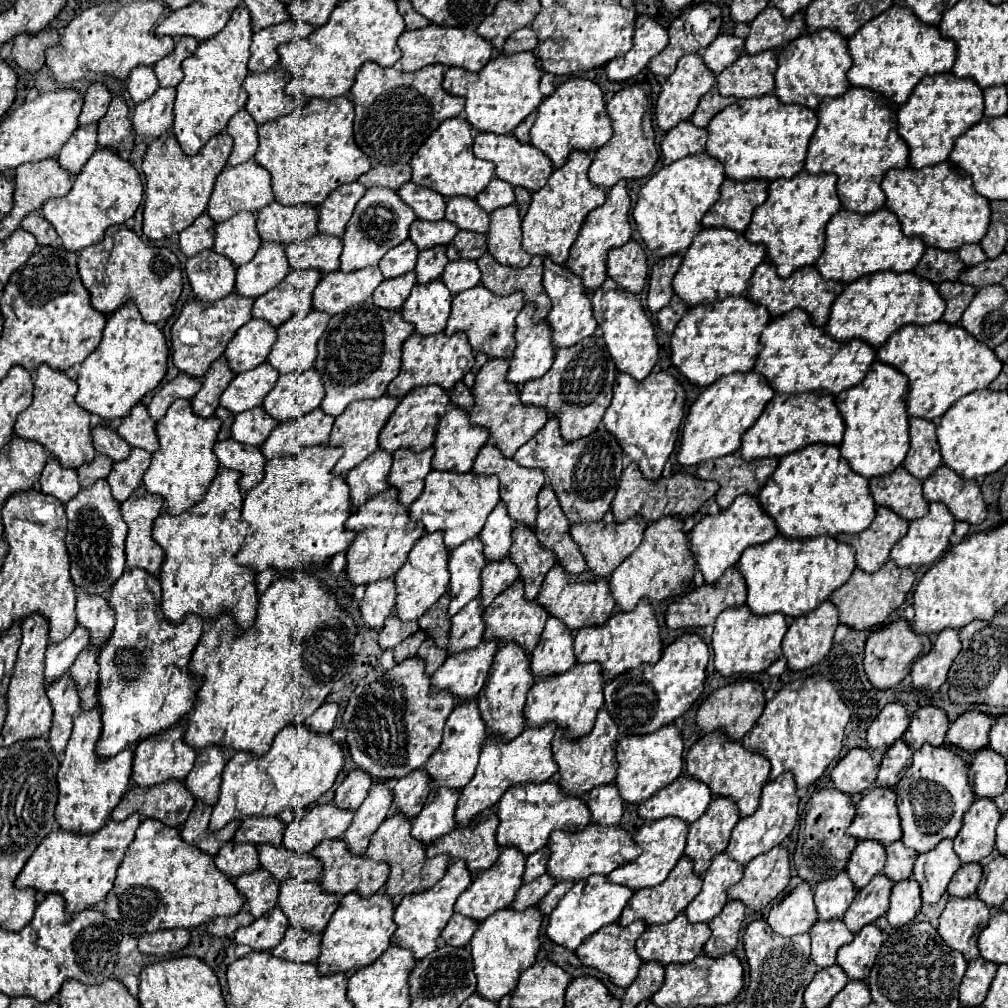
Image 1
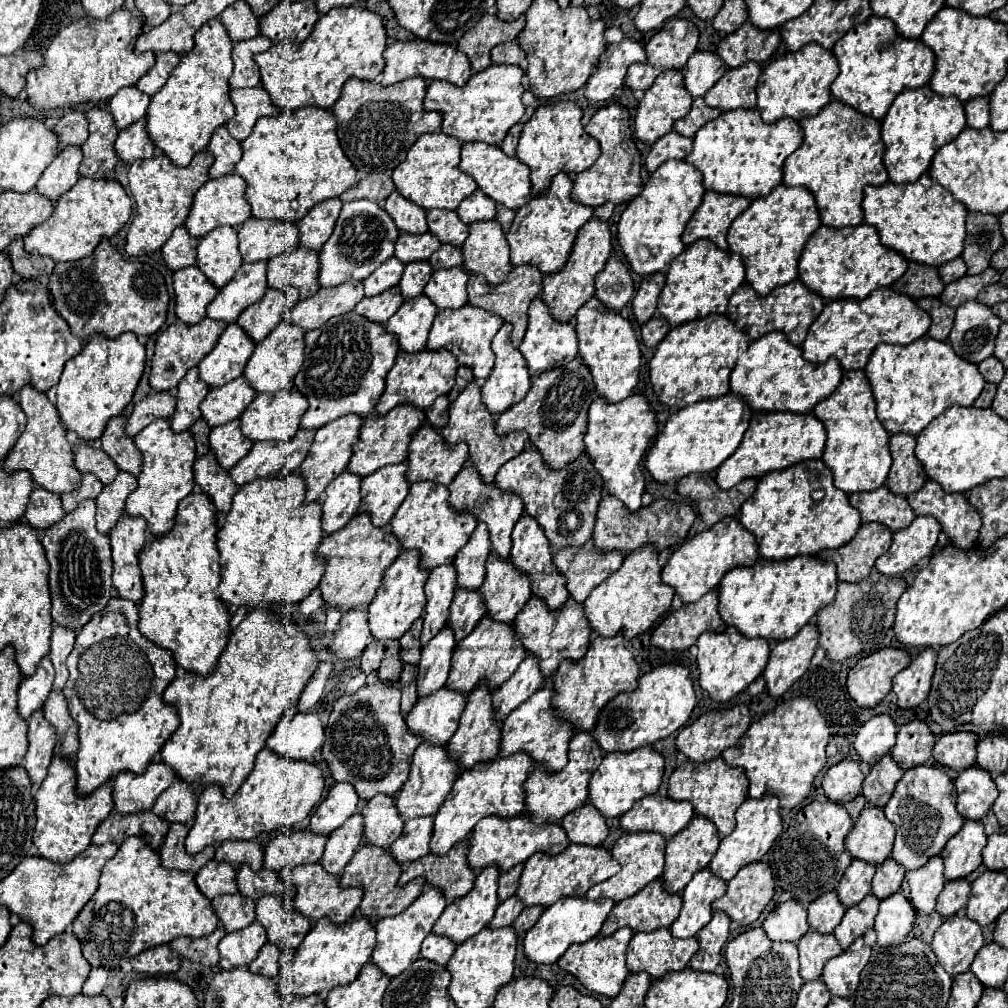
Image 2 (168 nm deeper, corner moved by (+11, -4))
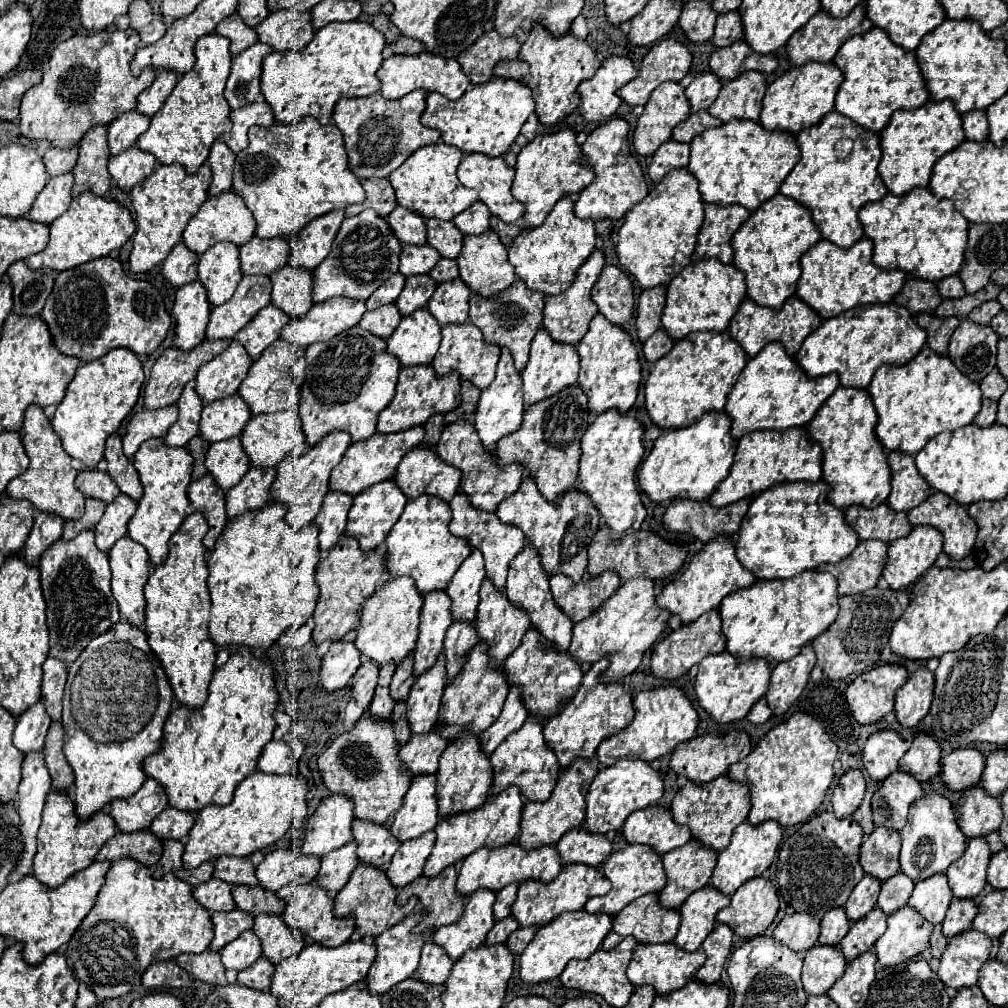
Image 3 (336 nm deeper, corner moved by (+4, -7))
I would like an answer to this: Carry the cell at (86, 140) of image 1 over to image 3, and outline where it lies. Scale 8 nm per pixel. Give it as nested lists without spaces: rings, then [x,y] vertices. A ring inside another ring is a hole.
[[[72,173],[60,175],[60,179],[50,179],[46,187],[40,191],[38,199],[34,201],[26,217],[34,223],[50,225],[56,217],[60,217],[68,209],[72,201],[70,189],[72,189]]]

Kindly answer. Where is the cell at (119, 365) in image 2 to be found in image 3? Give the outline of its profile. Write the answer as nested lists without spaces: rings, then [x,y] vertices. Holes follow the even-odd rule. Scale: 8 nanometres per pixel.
[[[116,349],[92,363],[82,363],[52,419],[52,427],[62,439],[66,453],[80,459],[88,469],[94,469],[104,457],[104,441],[118,431],[120,423],[134,409],[142,383],[142,365],[132,351]]]

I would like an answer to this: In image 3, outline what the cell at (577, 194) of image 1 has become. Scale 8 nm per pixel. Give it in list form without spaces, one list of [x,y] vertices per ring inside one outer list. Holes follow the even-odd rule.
[[[564,197],[556,203],[550,215],[538,229],[522,231],[512,247],[508,249],[508,259],[516,267],[518,277],[532,291],[540,291],[544,295],[558,295],[572,285],[578,267],[592,255],[596,245],[594,221],[576,219],[574,203],[570,197]]]

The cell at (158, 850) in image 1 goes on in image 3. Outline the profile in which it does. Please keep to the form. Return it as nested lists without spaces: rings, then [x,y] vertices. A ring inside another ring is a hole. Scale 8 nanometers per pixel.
[[[120,859],[110,865],[106,881],[98,893],[96,905],[82,919],[74,937],[66,945],[66,961],[72,967],[78,983],[84,983],[98,1001],[122,997],[132,991],[140,981],[142,973],[156,961],[170,961],[182,953],[204,953],[212,941],[212,921],[208,911],[192,897],[192,887],[176,879],[174,875],[164,875],[164,879],[154,879],[146,867],[132,863],[130,859]]]

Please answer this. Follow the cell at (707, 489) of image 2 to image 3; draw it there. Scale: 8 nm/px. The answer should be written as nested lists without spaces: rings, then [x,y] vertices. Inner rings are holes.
[[[674,499],[662,517],[662,525],[666,531],[692,533],[698,541],[708,543],[718,535],[732,537],[738,531],[748,505],[750,499],[744,499],[726,505],[724,509],[714,509],[706,499],[704,503],[688,503],[686,499]]]

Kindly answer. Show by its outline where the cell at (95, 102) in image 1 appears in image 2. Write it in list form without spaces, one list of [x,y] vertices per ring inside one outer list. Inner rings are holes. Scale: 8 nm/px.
[[[69,110],[57,124],[55,124],[55,132],[61,138],[59,148],[65,148],[69,144],[77,144],[81,146],[87,140],[87,116],[79,110]]]

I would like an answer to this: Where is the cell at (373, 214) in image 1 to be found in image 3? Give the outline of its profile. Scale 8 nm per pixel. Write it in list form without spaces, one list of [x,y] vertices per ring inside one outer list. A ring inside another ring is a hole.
[[[362,211],[356,217],[342,221],[342,227],[332,243],[328,257],[312,271],[314,289],[312,301],[322,303],[330,297],[348,297],[366,301],[390,275],[398,271],[402,243],[392,235],[392,229],[374,211]]]

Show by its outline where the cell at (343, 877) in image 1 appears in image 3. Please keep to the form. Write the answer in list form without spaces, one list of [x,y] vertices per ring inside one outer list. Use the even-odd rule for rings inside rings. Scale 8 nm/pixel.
[[[308,883],[308,885],[288,885],[284,889],[280,889],[276,893],[280,899],[286,901],[286,911],[284,911],[284,921],[292,931],[302,933],[304,937],[312,939],[318,945],[324,947],[340,947],[342,943],[346,943],[350,939],[350,935],[354,933],[354,919],[336,919],[332,909],[334,909],[334,901],[332,897],[318,887],[316,883]]]

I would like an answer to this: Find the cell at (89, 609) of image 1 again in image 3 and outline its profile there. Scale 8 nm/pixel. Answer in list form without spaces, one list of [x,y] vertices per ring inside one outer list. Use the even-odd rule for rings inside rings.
[[[48,657],[44,667],[44,677],[42,677],[42,701],[44,701],[44,711],[52,721],[60,721],[62,713],[62,693],[64,693],[64,683],[66,683],[66,665],[58,663],[58,659]]]

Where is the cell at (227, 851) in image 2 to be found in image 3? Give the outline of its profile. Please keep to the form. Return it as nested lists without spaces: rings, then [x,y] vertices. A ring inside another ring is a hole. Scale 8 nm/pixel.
[[[220,857],[214,863],[214,877],[222,879],[230,885],[248,885],[256,887],[256,875],[250,859],[232,859],[232,857]]]

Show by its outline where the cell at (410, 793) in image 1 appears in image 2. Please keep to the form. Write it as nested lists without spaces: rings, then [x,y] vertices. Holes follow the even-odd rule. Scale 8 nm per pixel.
[[[379,794],[371,798],[369,804],[361,810],[361,814],[363,814],[367,844],[389,848],[403,832],[405,820],[399,814],[399,808],[393,796]]]

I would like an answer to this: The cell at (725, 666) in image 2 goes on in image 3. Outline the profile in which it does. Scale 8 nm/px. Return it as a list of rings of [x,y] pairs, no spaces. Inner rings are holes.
[[[726,651],[720,655],[708,655],[708,659],[700,661],[698,667],[698,675],[696,675],[696,699],[700,703],[700,707],[716,721],[716,723],[736,723],[742,721],[748,711],[752,709],[752,705],[764,697],[768,683],[770,683],[770,673],[772,667],[768,667],[768,663],[758,663],[760,659],[756,659],[756,663],[736,663],[732,659],[732,655],[728,655]]]

